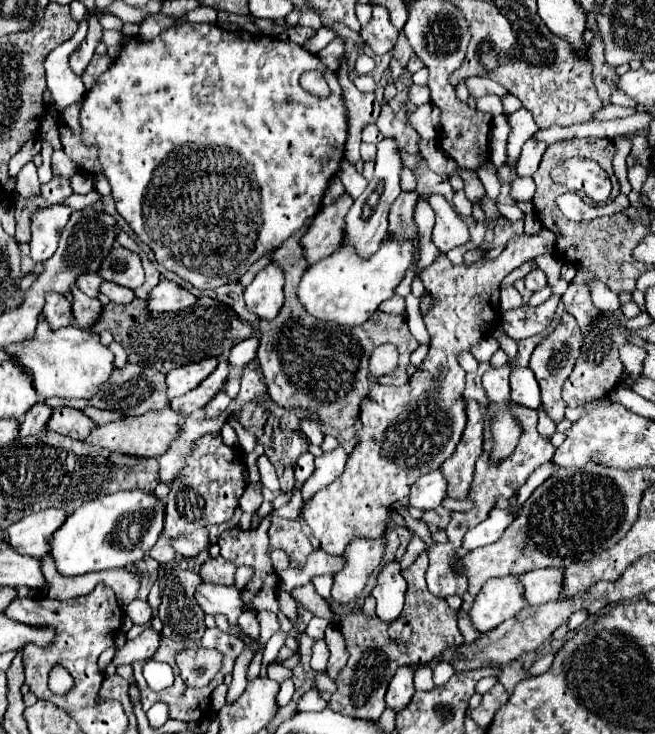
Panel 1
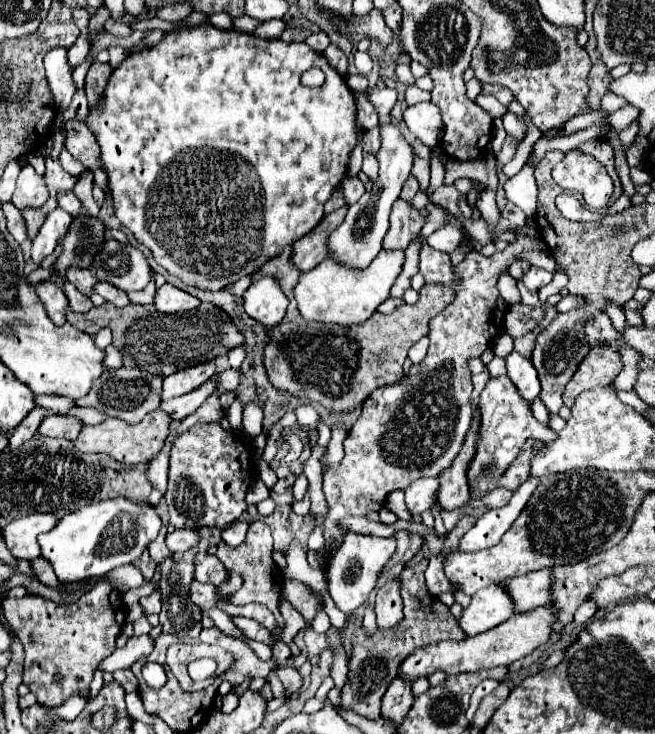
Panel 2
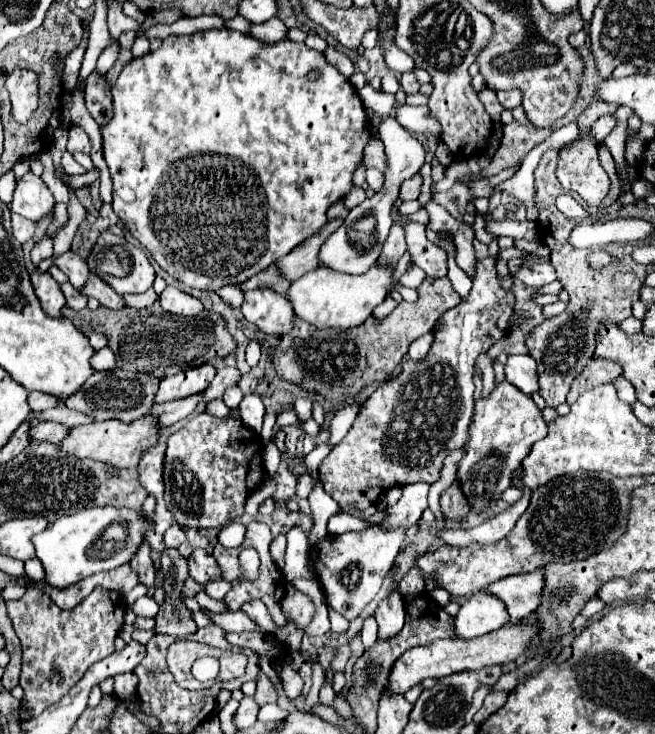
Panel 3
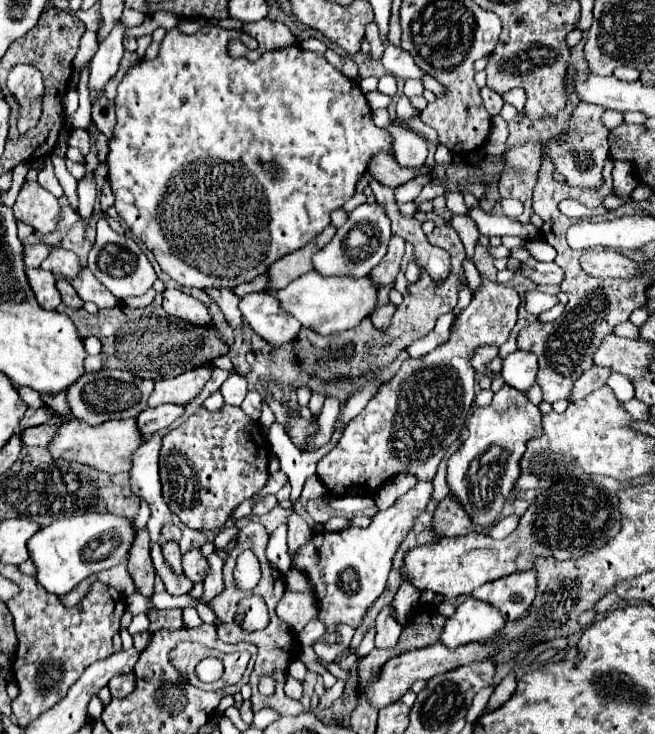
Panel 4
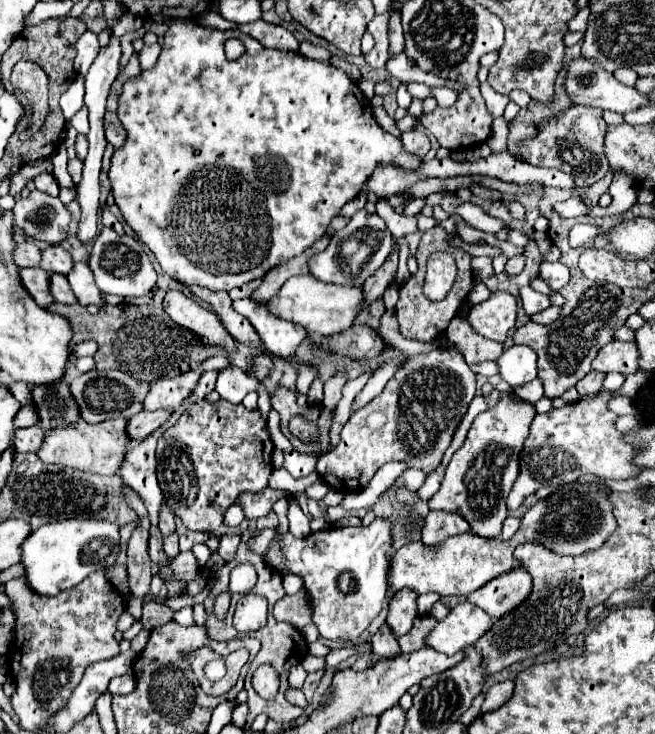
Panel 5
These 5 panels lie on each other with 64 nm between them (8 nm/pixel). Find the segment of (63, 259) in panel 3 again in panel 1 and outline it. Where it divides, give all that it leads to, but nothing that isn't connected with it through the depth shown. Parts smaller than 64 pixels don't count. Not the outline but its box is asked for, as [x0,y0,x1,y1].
[76,272,100,298]

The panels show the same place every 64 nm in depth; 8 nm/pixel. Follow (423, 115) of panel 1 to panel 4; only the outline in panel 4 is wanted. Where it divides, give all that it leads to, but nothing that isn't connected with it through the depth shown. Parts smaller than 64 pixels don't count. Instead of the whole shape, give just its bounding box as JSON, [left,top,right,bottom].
[396,96,418,120]

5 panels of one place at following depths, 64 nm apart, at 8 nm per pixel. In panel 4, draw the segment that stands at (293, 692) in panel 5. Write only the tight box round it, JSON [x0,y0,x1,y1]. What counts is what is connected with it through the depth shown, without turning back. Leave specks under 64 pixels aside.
[284,674,303,700]

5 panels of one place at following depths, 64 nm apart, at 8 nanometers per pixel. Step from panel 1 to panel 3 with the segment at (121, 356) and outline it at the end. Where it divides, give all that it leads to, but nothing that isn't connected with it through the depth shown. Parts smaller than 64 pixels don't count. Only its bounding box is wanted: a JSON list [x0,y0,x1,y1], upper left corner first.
[90,348,116,370]

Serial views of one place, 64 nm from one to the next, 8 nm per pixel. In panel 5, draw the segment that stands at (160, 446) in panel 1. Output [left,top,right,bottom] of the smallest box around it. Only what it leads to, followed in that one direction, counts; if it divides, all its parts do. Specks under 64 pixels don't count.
[36,418,130,476]

